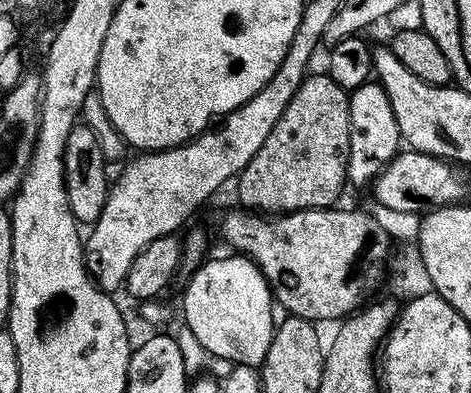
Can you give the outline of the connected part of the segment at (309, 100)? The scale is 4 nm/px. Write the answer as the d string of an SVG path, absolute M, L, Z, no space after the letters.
M311 72L300 83L300 87L296 91L296 95L292 95L292 103L288 103L288 107L284 107L284 115L280 115L280 123L276 123L276 127L272 127L272 135L268 135L268 139L264 139L264 147L260 147L260 151L256 151L256 155L252 159L252 163L248 163L248 167L237 178L238 197L241 208L247 211L257 211L263 215L281 215L284 213L295 213L301 209L325 209L333 206L334 201L342 193L342 188L347 188L346 168L348 167L348 151L350 150L350 120L348 119L348 103L350 95L347 90L340 87L340 83L336 83L325 72Z

